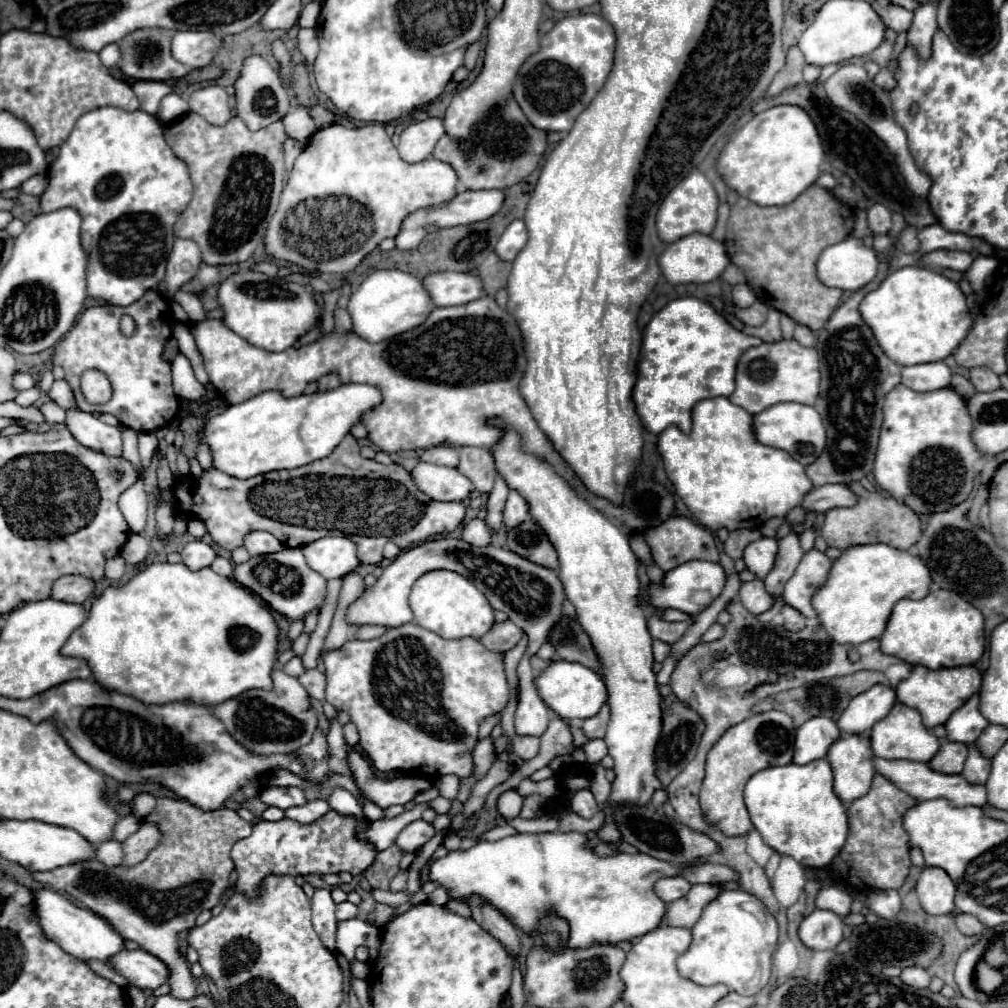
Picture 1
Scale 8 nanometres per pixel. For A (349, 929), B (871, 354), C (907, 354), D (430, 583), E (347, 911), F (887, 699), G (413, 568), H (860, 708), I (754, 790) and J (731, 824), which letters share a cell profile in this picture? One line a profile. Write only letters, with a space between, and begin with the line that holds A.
A
B
C
D
E
F H
G
I
J

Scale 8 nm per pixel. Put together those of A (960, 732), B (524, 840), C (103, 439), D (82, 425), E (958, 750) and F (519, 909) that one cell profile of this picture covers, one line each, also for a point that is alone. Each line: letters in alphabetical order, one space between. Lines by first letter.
A
B F
C D
E

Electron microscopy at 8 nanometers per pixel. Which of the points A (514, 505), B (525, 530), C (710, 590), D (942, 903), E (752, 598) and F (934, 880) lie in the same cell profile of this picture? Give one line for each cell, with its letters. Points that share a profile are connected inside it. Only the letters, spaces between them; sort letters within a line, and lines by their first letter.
A
B
C
D F
E

